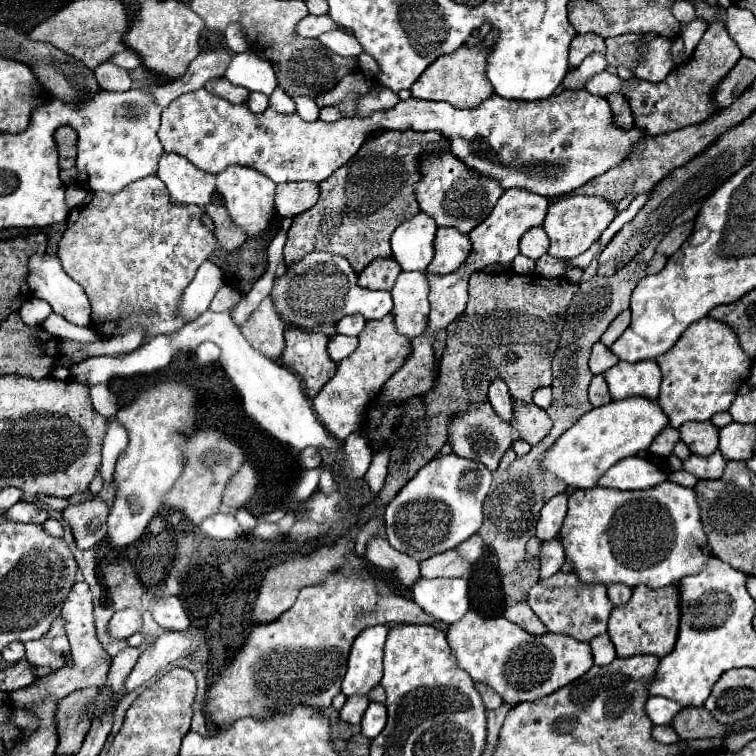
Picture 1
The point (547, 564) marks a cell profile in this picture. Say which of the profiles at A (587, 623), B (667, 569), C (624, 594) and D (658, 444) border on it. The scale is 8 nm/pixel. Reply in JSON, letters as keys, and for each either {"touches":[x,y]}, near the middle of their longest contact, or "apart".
{"A":{"touches":[549,577]},"B":{"touches":[562,547]},"C":"apart","D":"apart"}

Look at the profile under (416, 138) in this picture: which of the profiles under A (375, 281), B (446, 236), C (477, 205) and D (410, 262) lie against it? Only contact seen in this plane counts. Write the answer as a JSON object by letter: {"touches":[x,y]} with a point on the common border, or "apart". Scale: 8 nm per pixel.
{"A":{"touches":[372,260]},"B":"apart","C":{"touches":[419,173]},"D":{"touches":[394,230]}}

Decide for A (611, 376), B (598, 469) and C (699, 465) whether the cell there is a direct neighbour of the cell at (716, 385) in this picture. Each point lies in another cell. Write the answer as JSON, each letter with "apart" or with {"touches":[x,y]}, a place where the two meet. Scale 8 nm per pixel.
{"A":{"touches":[661,378]},"B":{"touches":[663,411]},"C":"apart"}

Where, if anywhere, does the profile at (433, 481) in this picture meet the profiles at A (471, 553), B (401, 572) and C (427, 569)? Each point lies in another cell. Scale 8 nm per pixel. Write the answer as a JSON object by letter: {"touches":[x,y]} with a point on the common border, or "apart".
{"A":{"touches":[465,539]},"B":{"touches":[401,551]},"C":{"touches":[438,553]}}

